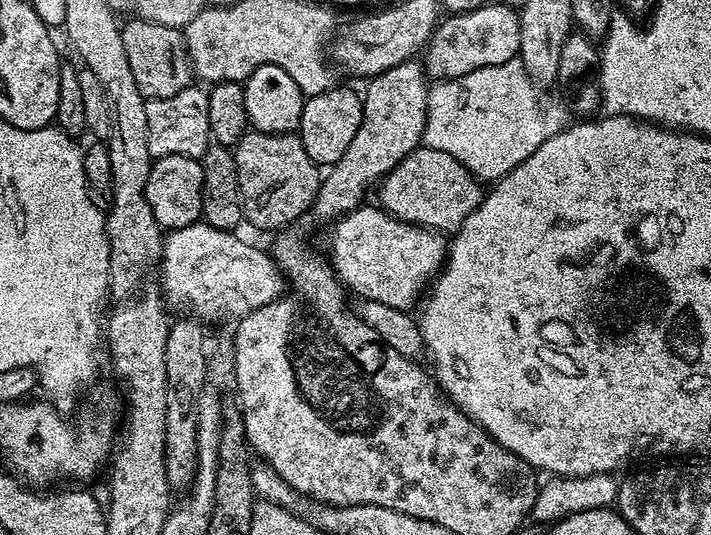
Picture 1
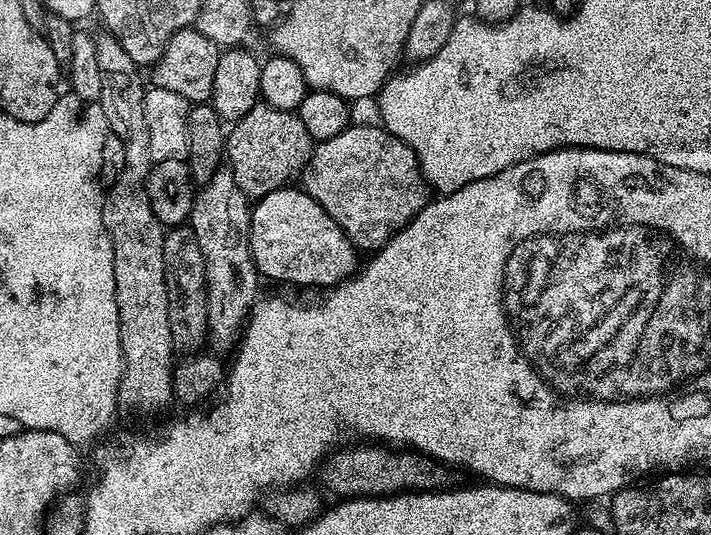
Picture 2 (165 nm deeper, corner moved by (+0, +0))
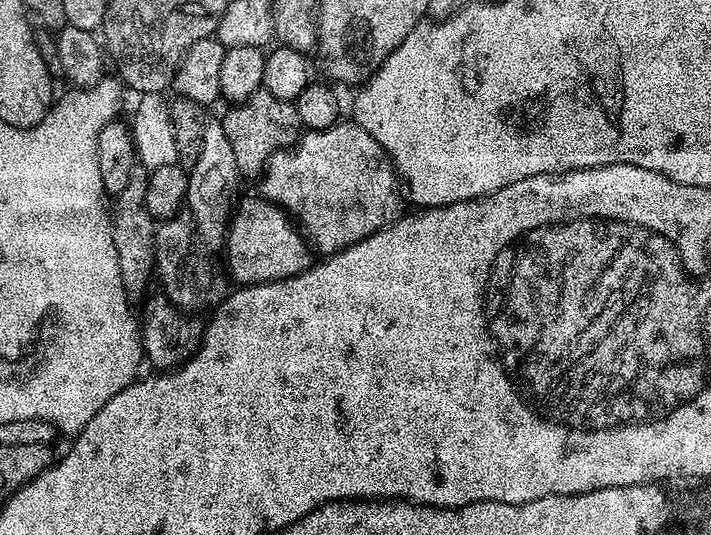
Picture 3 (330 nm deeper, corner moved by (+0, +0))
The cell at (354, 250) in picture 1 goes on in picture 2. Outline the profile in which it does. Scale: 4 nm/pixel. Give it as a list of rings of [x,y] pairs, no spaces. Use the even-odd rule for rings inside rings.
[[[299,187],[279,188],[259,197],[251,205],[250,211],[252,221],[248,227],[248,249],[252,255],[252,263],[263,279],[265,276],[268,280],[281,280],[284,284],[313,284],[319,290],[328,290],[356,275],[358,249],[348,241],[334,218],[330,218],[330,214],[326,214],[326,210],[322,210],[322,206],[318,206],[318,202],[305,195]]]

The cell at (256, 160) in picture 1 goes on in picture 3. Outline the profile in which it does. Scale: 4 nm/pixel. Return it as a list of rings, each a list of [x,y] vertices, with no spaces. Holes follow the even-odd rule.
[[[267,90],[256,92],[249,100],[233,103],[229,108],[232,109],[222,116],[222,123],[226,138],[230,138],[230,146],[234,149],[234,162],[238,162],[241,177],[259,177],[268,167],[268,159],[278,150],[297,143],[302,135],[295,103],[276,98]]]

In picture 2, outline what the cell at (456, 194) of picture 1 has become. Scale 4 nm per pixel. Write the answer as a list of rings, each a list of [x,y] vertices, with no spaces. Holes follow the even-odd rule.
[[[360,124],[357,128],[356,125],[349,126],[342,130],[342,134],[334,134],[334,138],[319,141],[313,147],[310,162],[302,173],[302,191],[318,202],[318,206],[322,206],[330,218],[334,218],[348,241],[358,250],[381,248],[430,202],[428,182],[420,172],[420,164],[414,152],[396,136],[384,131],[383,127],[375,127],[371,128],[368,124]]]

